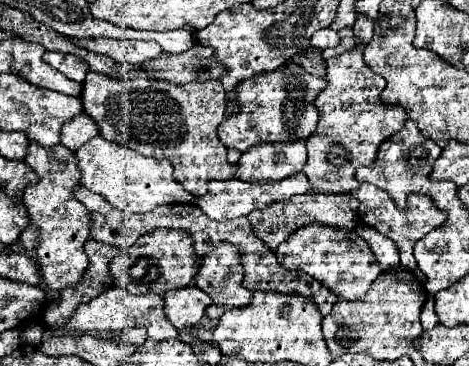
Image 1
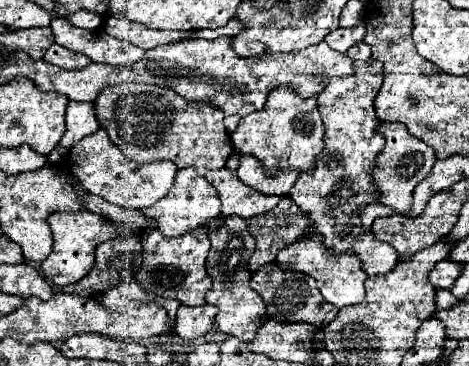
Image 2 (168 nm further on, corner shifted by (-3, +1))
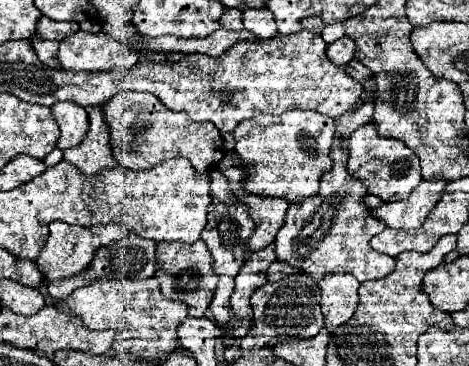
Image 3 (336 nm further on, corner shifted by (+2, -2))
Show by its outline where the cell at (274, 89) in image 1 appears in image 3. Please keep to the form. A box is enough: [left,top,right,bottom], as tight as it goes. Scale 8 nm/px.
[233,110,335,202]

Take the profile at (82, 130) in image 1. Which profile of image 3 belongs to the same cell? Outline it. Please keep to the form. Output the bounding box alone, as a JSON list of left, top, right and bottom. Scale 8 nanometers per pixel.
[51,102,89,150]

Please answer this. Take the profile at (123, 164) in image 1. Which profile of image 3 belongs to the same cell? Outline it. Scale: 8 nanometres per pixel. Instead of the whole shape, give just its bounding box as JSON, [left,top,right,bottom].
[63,106,117,176]

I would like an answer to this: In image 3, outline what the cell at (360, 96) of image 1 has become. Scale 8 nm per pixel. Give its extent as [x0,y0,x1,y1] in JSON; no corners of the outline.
[275,74,395,282]

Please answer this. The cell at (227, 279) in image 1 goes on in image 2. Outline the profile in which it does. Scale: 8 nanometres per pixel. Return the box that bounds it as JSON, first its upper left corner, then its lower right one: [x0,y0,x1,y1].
[206,217,264,341]

